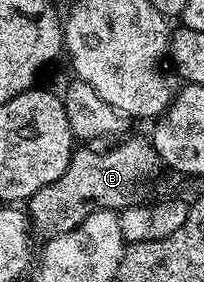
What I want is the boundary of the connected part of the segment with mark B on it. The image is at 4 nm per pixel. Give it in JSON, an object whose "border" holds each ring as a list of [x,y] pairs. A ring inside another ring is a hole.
{"border":[[[134,135],[131,139],[123,138],[121,141],[123,143],[118,143],[115,147],[106,147],[110,145],[82,145],[75,150],[71,161],[70,167],[67,169],[64,174],[57,179],[56,181],[52,181],[52,185],[44,185],[44,189],[40,189],[36,195],[33,195],[32,198],[28,201],[28,222],[32,228],[33,234],[35,236],[38,235],[40,237],[39,240],[45,241],[47,239],[51,239],[52,237],[60,237],[64,233],[72,233],[72,229],[76,229],[76,225],[80,225],[87,219],[91,213],[94,211],[113,211],[115,213],[122,210],[124,207],[130,207],[133,203],[145,200],[147,198],[146,195],[146,185],[151,179],[154,179],[158,175],[158,167],[160,168],[160,160],[158,154],[156,153],[156,149],[154,148],[153,142],[149,138],[141,139],[140,136]]]}

